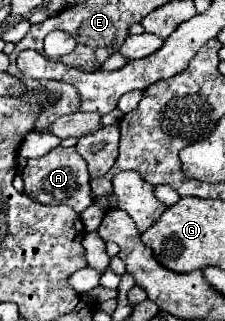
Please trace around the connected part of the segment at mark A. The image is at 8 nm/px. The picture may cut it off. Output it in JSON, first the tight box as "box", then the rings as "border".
{"box":[22,146,92,214],"border":[[[56,146],[46,156],[28,160],[26,168],[22,170],[22,180],[24,180],[24,194],[40,204],[48,204],[48,206],[64,204],[64,206],[74,208],[80,214],[92,204],[86,160],[76,152],[76,148]]]}

